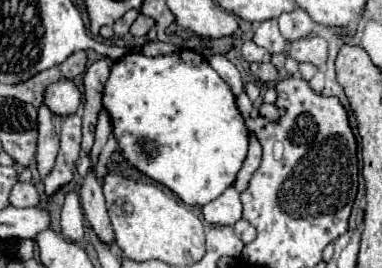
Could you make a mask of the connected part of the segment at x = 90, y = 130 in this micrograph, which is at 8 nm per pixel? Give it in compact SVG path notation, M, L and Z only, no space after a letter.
M110 58L96 60L84 74L84 110L82 110L82 150L90 152L94 144L94 128L98 112L102 110L102 90L112 68Z

